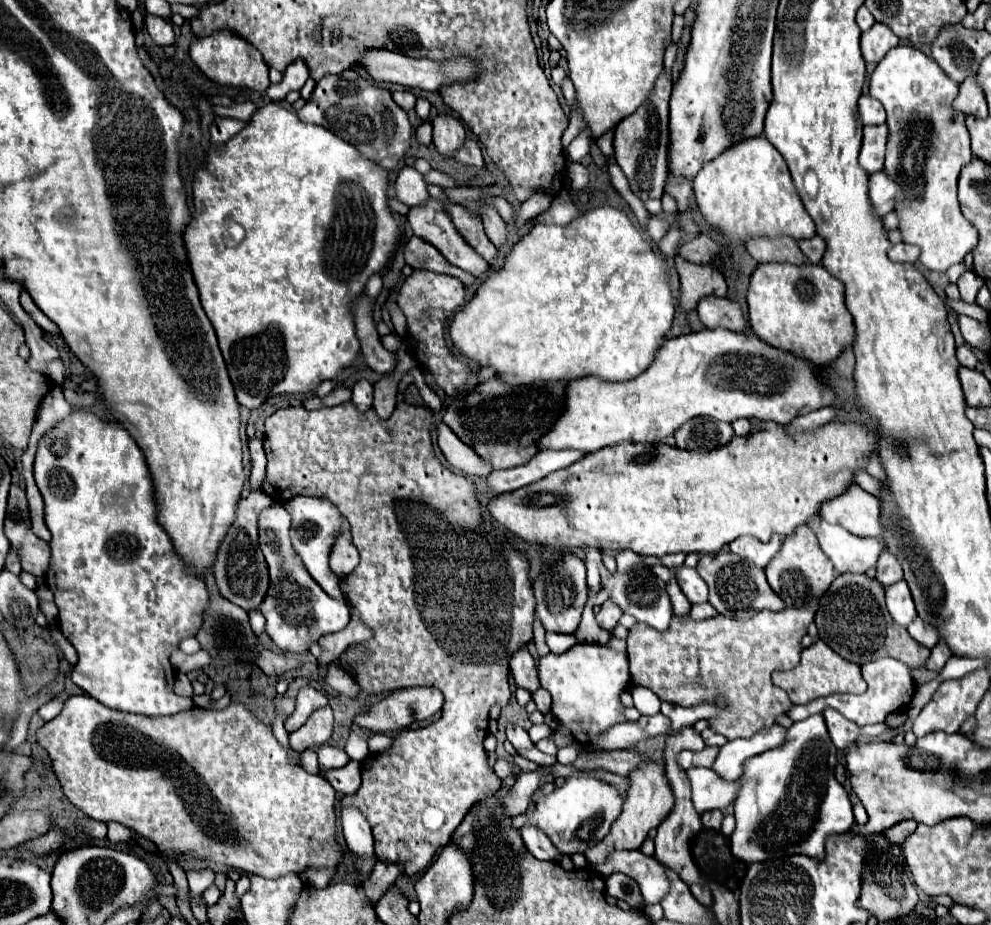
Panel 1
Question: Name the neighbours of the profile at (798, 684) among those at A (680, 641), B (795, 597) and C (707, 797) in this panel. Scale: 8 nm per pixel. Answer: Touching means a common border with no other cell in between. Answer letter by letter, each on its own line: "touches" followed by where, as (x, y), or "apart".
A: touches (783, 670)
B: apart
C: apart

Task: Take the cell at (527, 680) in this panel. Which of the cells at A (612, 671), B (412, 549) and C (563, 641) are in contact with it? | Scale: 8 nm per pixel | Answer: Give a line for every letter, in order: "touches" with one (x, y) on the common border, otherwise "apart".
A: touches (538, 677)
B: touches (511, 658)
C: apart

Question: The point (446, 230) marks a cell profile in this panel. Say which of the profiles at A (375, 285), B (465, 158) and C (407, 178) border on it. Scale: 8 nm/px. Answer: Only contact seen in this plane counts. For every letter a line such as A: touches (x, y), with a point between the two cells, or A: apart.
A: apart
B: apart
C: touches (421, 204)

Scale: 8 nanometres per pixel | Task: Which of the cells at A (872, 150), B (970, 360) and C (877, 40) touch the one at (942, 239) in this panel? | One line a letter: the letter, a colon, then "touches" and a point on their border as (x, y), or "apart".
A: touches (885, 146)
B: apart
C: touches (886, 53)

